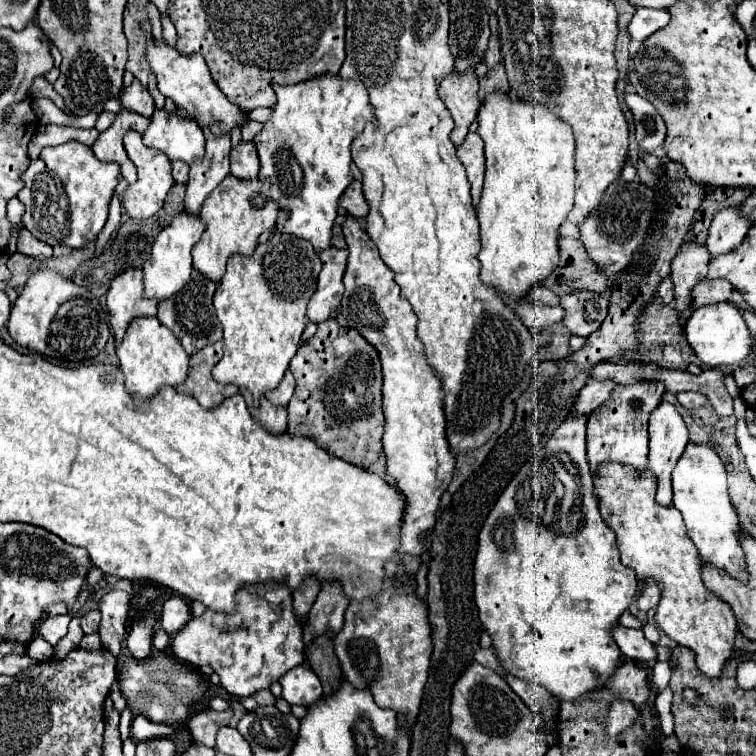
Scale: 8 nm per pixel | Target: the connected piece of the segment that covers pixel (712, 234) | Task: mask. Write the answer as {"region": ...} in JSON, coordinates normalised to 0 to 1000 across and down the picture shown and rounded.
{"region":[[[960,275],[950,280],[942,291],[942,299],[937,304],[934,328],[942,341],[952,336],[963,336],[984,320],[984,312],[992,302],[992,294],[987,294],[979,283],[974,283],[974,275]]]}

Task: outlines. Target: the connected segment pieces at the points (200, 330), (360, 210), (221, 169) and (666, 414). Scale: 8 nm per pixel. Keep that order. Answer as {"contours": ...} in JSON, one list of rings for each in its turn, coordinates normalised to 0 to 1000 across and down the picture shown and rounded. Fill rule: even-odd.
{"contours":[[[[257,357],[251,373],[243,378],[243,384],[238,384],[233,389],[233,394],[222,394],[222,397],[209,402],[212,426],[217,431],[222,431],[228,437],[228,442],[233,442],[233,447],[238,450],[238,455],[243,458],[243,463],[251,471],[259,468],[259,463],[267,463],[272,455],[294,450],[294,431],[286,421],[286,413],[280,405],[283,386],[286,386],[286,376]]],[[[468,238],[460,251],[455,254],[452,265],[450,265],[450,272],[455,278],[460,278],[466,286],[484,286],[484,280],[489,278],[484,262],[481,262],[481,251],[479,251],[479,241]]],[[[278,172],[272,177],[272,206],[267,214],[251,220],[251,238],[246,243],[243,275],[249,283],[262,286],[275,257],[304,230],[304,180],[283,180]]],[[[881,529],[862,545],[860,550],[860,601],[857,601],[857,622],[868,630],[868,664],[873,669],[889,669],[889,622],[894,619],[894,611],[899,608],[899,601],[905,598],[910,587],[910,569],[899,550],[899,545]]]]}

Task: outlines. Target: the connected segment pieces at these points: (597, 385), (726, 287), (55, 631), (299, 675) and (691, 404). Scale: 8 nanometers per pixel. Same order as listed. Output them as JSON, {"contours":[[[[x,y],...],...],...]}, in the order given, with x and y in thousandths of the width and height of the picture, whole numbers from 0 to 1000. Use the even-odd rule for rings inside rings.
{"contours":[[[[780,503],[765,521],[762,526],[762,534],[759,534],[759,542],[765,548],[778,548],[783,542],[788,542],[794,534],[799,534],[802,526],[807,526],[810,516],[815,513],[815,505],[812,503]]],[[[931,368],[921,376],[915,392],[918,392],[918,407],[937,405],[937,402],[950,402],[950,399],[963,399],[968,392],[971,381],[963,370],[939,370]]],[[[87,812],[87,815],[71,815],[71,817],[58,817],[50,828],[50,839],[61,847],[61,849],[66,849],[69,854],[74,854],[77,849],[79,849],[79,844],[82,841],[87,841],[87,836],[90,836],[90,825],[93,825],[93,815]]],[[[392,881],[389,886],[378,889],[370,897],[370,905],[373,905],[373,923],[381,931],[413,934],[426,923],[426,905],[421,894],[405,881]]],[[[899,519],[894,526],[897,526],[897,532],[899,532],[905,540],[913,540],[913,542],[929,540],[929,537],[937,532],[937,526],[929,524],[926,519]]]]}

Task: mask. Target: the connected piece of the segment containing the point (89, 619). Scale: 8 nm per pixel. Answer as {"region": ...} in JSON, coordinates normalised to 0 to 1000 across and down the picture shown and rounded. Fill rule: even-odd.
{"region":[[[130,807],[114,810],[111,817],[108,817],[108,833],[111,833],[111,839],[130,836],[130,831],[132,831],[132,810]]]}

